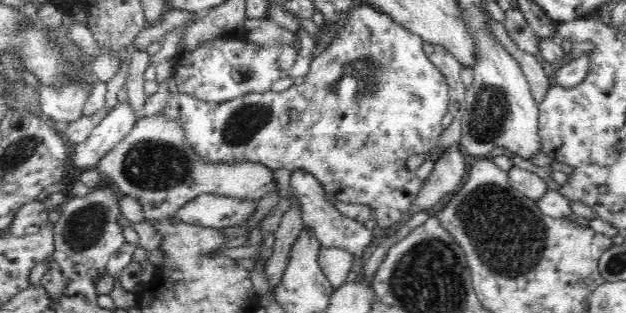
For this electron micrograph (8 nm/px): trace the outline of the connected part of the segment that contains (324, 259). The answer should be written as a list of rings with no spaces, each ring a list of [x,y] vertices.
[[[321,247],[318,262],[331,285],[337,290],[345,283],[353,267],[353,254],[339,247]]]

